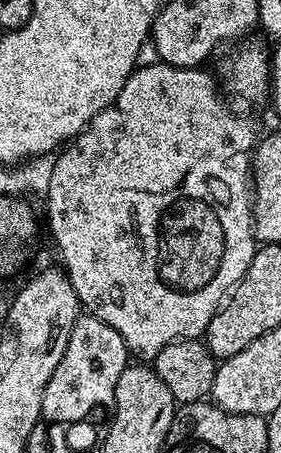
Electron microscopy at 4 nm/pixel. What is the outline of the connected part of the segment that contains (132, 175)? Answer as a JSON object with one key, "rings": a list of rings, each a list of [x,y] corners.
{"rings":[[[153,61],[145,67],[139,66],[128,77],[128,81],[124,81],[124,89],[120,89],[120,93],[114,99],[112,105],[108,105],[108,109],[104,109],[100,113],[96,113],[96,117],[88,126],[75,137],[75,139],[61,150],[57,152],[54,164],[52,165],[52,178],[48,181],[48,189],[44,196],[46,202],[46,219],[44,215],[44,223],[50,226],[50,235],[54,238],[54,243],[58,246],[58,251],[62,254],[61,266],[66,272],[66,278],[72,281],[72,289],[76,289],[76,297],[78,298],[81,310],[85,314],[96,317],[100,321],[104,321],[104,325],[108,325],[112,329],[116,329],[116,333],[120,333],[120,337],[124,341],[127,352],[131,356],[134,355],[138,361],[152,361],[160,353],[160,349],[164,349],[164,345],[174,342],[176,339],[197,339],[205,336],[206,327],[212,321],[212,317],[217,313],[218,308],[222,306],[224,300],[233,291],[235,285],[244,277],[244,273],[248,273],[248,265],[252,265],[252,257],[256,250],[256,240],[254,238],[254,208],[252,206],[252,155],[256,144],[259,142],[259,132],[254,132],[254,123],[250,119],[245,119],[242,115],[233,115],[226,108],[226,103],[220,96],[214,92],[214,79],[206,72],[206,69],[196,67],[173,67],[161,61]]]}

